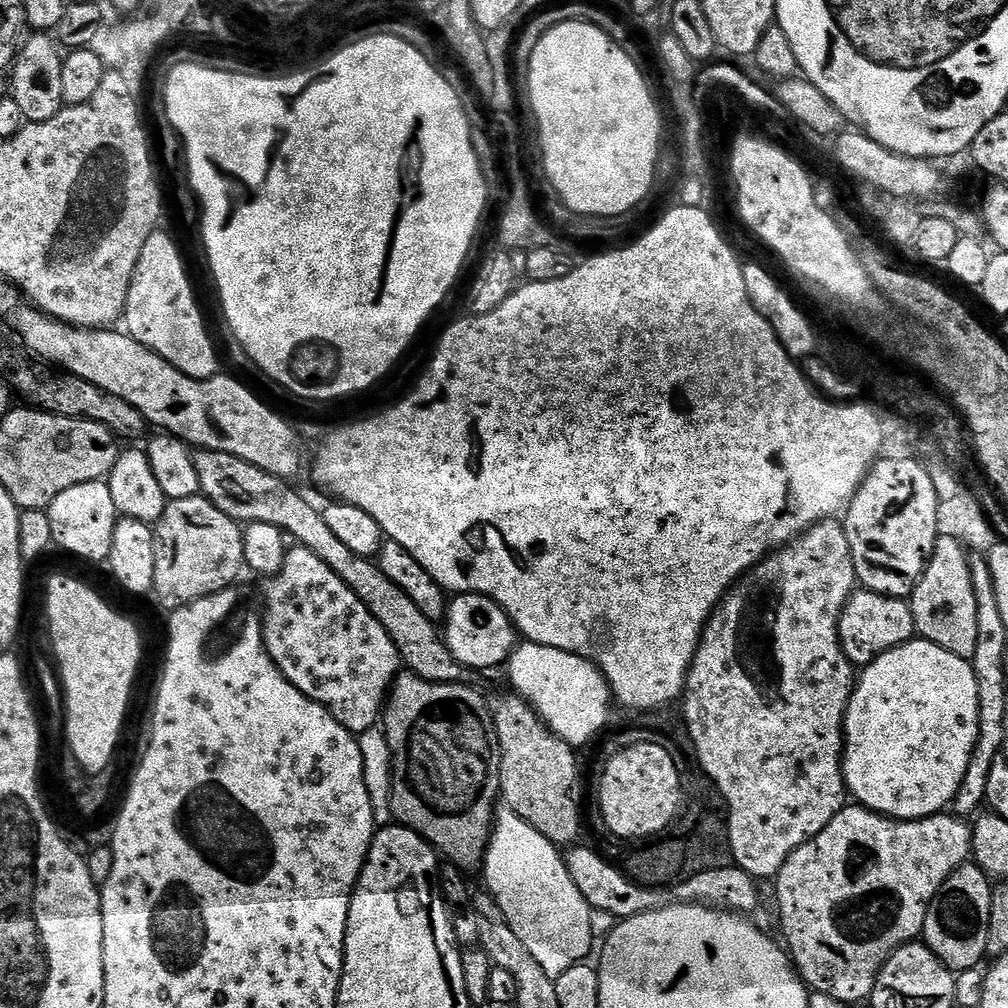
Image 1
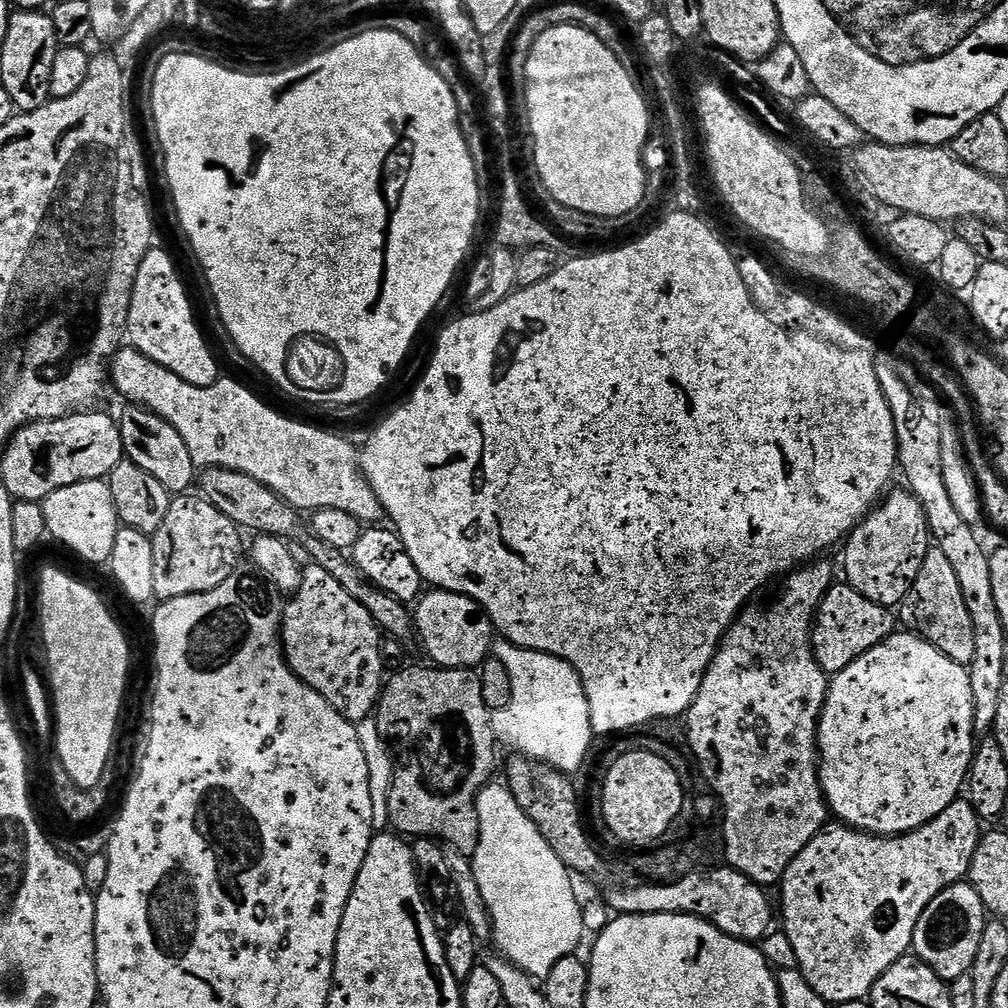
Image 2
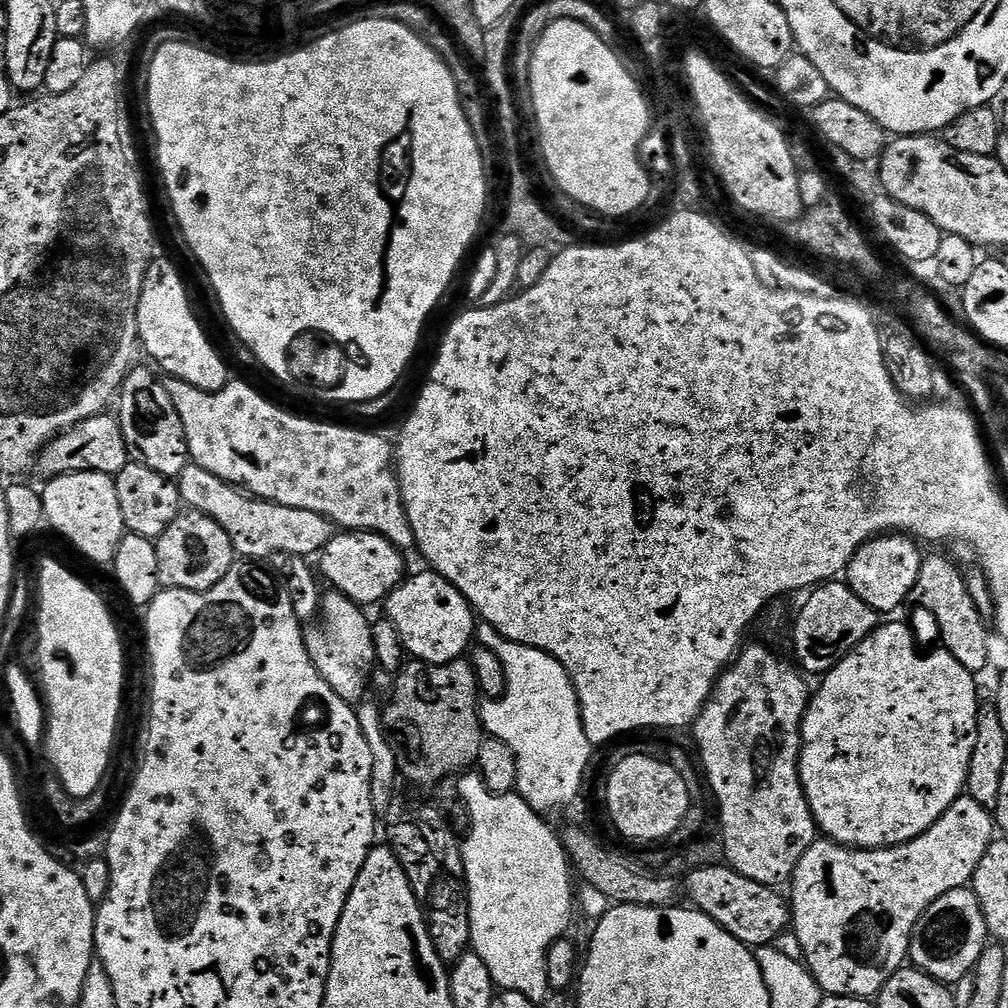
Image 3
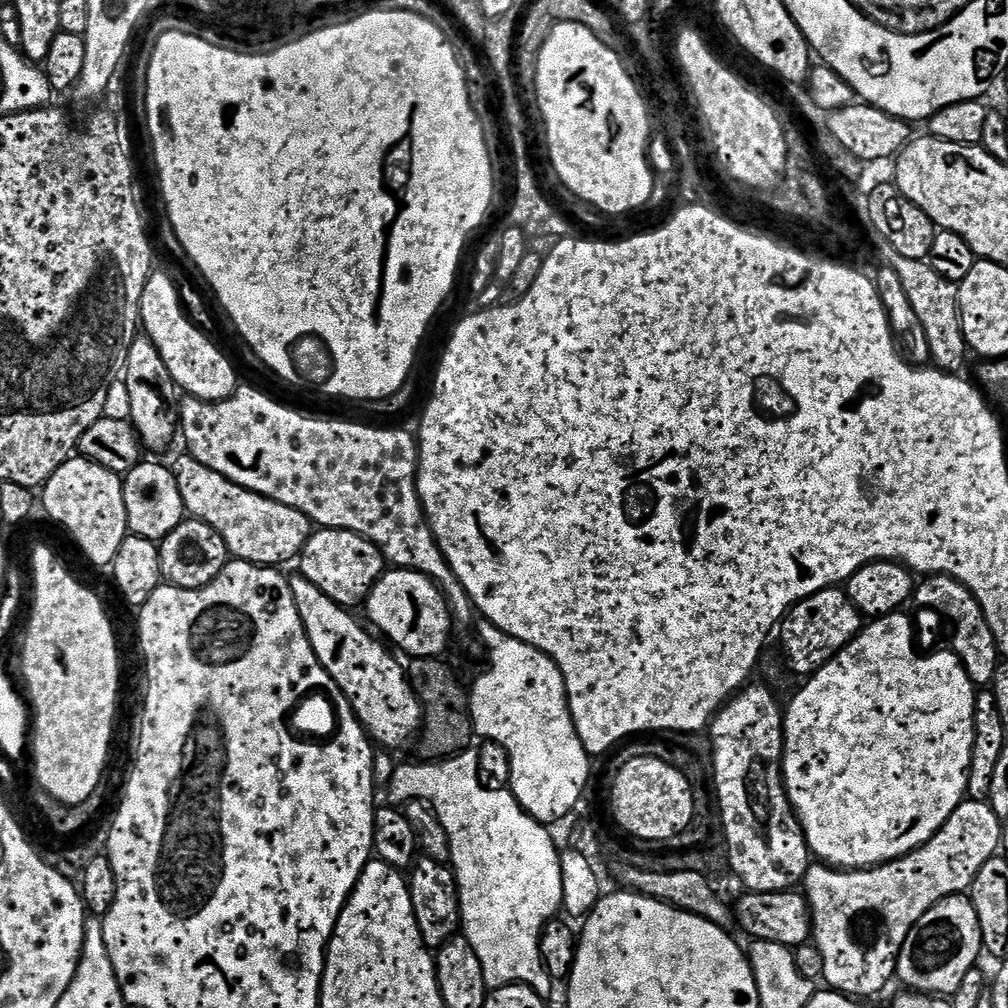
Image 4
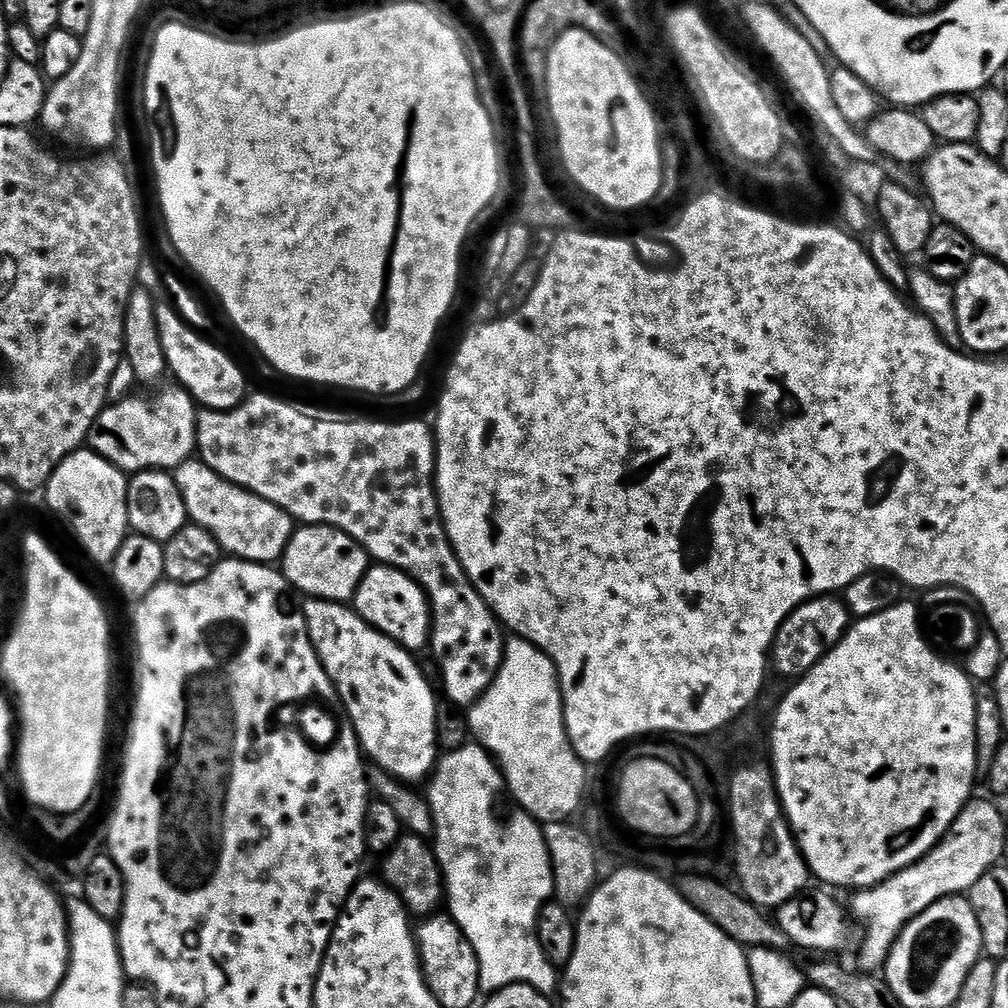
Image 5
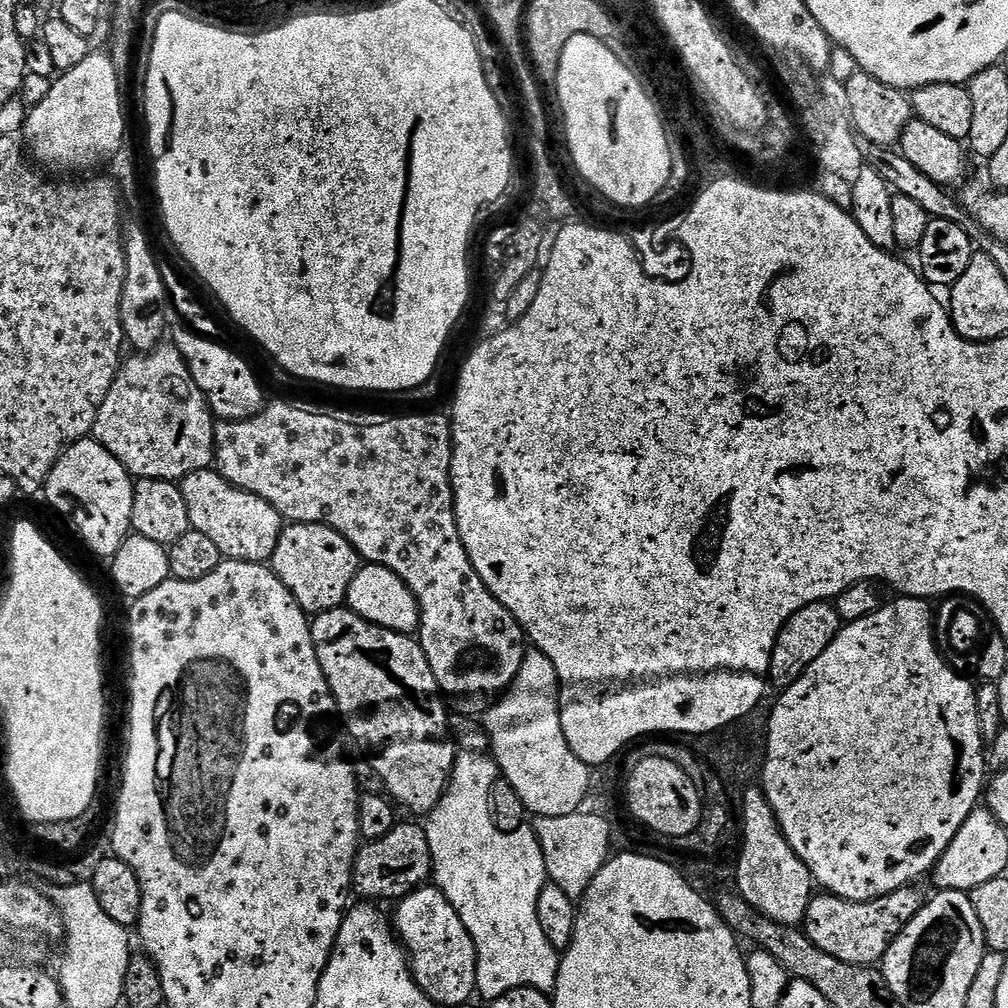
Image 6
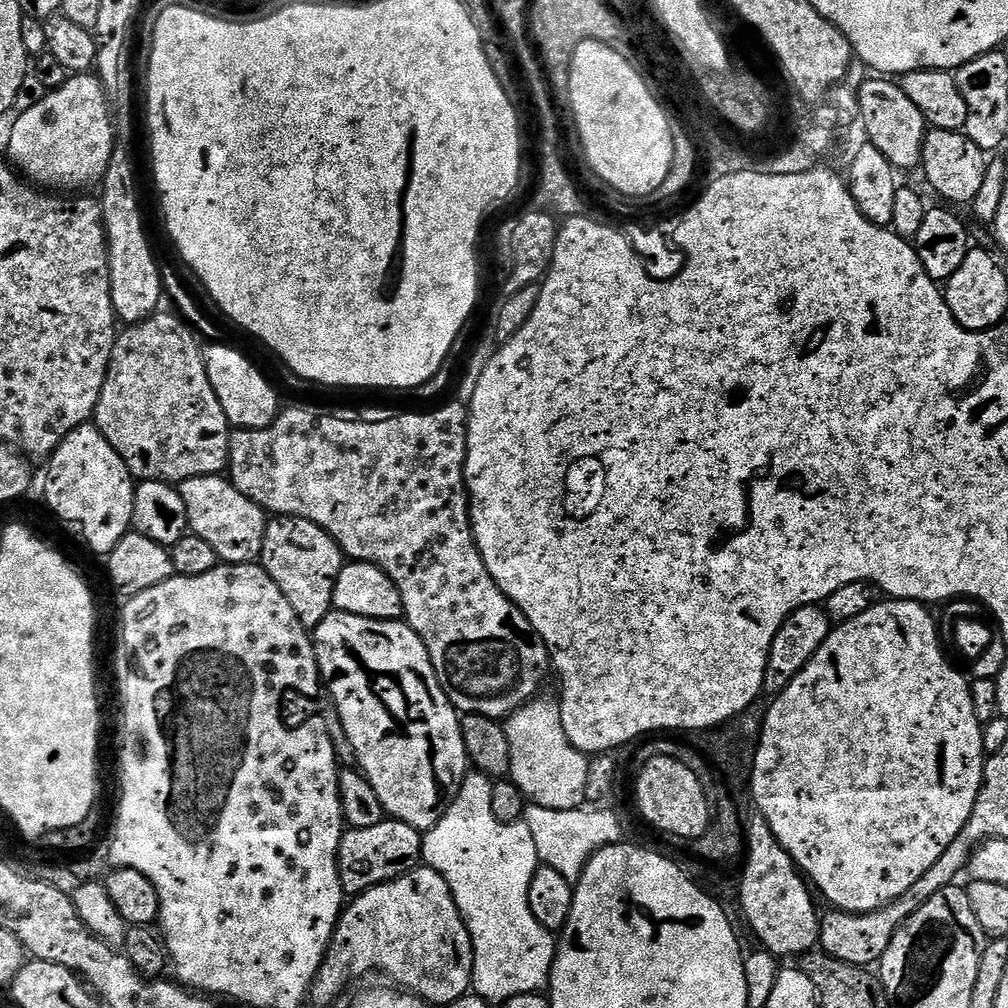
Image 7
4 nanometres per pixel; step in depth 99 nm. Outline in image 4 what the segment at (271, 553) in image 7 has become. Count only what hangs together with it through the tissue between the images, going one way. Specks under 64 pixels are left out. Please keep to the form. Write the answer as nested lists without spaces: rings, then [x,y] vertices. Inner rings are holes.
[[[341,528],[313,531],[300,552],[299,564],[299,575],[305,576],[318,590],[322,590],[326,598],[349,610],[355,609],[355,604],[363,605],[367,601],[370,590],[386,571],[386,561],[377,544]]]

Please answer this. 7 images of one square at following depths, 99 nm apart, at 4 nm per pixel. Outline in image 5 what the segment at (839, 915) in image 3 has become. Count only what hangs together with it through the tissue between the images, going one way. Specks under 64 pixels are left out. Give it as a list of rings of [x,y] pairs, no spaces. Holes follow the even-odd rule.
[[[969,800],[952,823],[952,829],[917,864],[903,868],[874,888],[855,893],[856,901],[851,911],[856,911],[862,919],[868,920],[868,937],[860,948],[861,969],[879,969],[888,959],[893,942],[899,938],[909,920],[934,906],[934,902],[968,893],[974,882],[982,878],[982,874],[1001,863],[1000,855],[1004,852],[1004,816],[991,804],[993,801],[988,800]]]

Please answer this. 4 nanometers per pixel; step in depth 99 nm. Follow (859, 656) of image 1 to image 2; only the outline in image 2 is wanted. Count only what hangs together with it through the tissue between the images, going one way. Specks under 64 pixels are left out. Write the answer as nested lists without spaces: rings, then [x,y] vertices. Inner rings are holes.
[[[847,582],[833,583],[820,601],[820,607],[816,609],[812,626],[812,651],[816,653],[816,661],[821,666],[828,666],[831,662],[828,644],[832,648],[841,648],[844,652],[852,651],[853,657],[869,652],[897,631],[898,624],[892,617],[892,612],[891,607],[862,596],[857,588]]]

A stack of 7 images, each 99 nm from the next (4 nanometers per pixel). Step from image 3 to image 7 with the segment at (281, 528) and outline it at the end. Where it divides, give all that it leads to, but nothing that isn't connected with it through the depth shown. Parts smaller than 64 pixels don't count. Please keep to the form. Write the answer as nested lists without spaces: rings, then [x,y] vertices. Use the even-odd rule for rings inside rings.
[[[199,476],[189,480],[179,481],[182,502],[186,502],[186,514],[188,515],[188,526],[191,535],[203,538],[205,542],[210,542],[214,554],[225,564],[255,564],[262,554],[262,538],[266,534],[266,526],[269,517],[263,508],[259,508],[242,490],[233,486],[231,479],[219,476]]]

